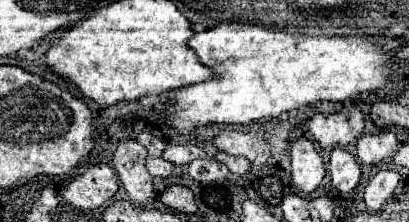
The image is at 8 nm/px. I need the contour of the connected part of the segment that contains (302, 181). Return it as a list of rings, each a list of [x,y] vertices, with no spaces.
[[[297,140],[291,146],[291,180],[303,192],[315,192],[325,178],[325,164],[311,140]]]

